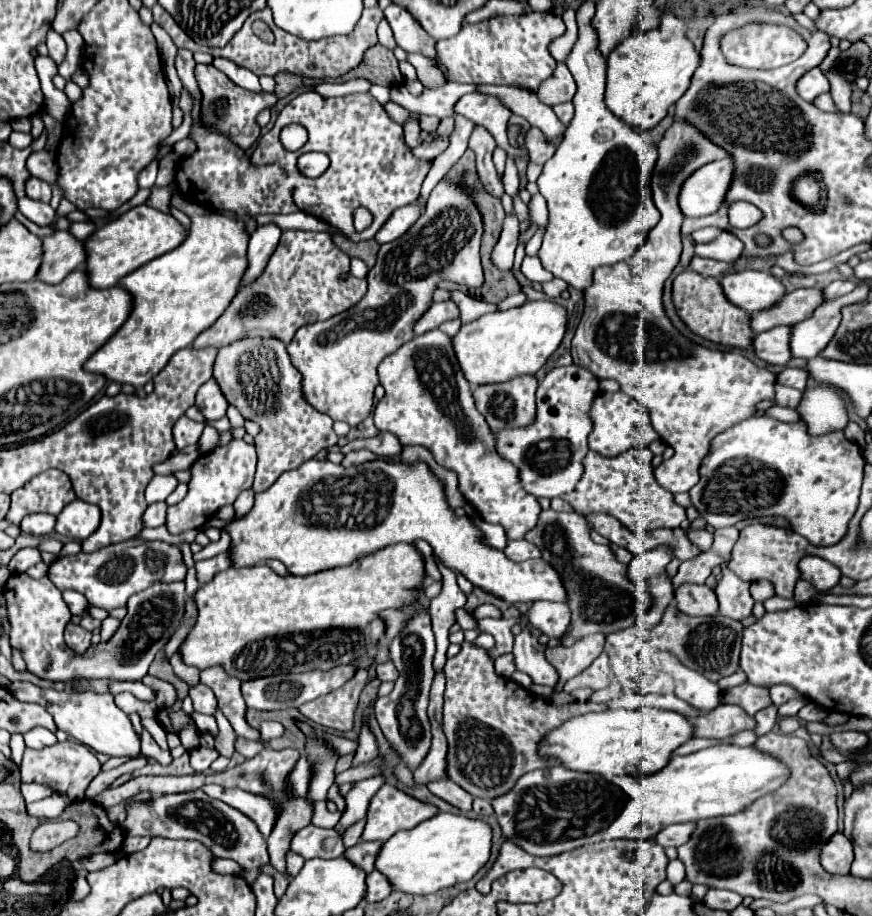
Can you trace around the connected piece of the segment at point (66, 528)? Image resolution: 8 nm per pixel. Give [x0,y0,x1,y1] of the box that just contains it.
[56,500,102,542]

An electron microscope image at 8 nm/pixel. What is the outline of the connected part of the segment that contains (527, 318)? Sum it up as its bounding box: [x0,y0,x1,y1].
[452,302,566,386]

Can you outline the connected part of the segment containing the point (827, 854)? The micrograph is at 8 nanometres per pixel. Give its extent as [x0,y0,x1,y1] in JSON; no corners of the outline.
[820,832,852,874]

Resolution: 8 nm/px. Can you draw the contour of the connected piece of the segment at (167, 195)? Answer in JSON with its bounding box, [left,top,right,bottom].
[147,187,172,214]

